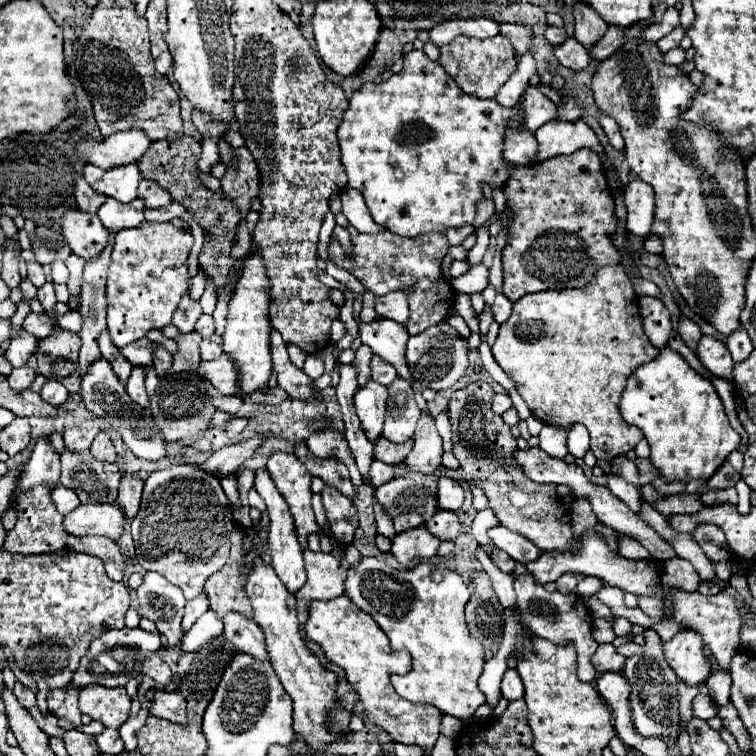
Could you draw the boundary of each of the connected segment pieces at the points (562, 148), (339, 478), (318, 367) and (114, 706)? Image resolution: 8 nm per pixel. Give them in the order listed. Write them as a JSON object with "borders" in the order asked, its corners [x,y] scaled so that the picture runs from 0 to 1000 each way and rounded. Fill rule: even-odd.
{"borders":[[[[728,159],[709,172],[709,185],[712,185],[714,214],[741,204],[757,204],[765,196],[780,196],[796,201],[796,193],[786,172],[772,159],[759,159],[759,161]]],[[[394,585],[392,587],[392,595],[389,601],[394,603],[394,608],[407,619],[407,624],[413,630],[421,630],[426,632],[431,640],[447,646],[452,653],[458,653],[458,659],[463,656],[466,664],[471,664],[471,646],[468,640],[463,638],[463,630],[460,630],[460,619],[450,611],[450,608],[434,608],[434,606],[418,606],[407,598],[405,593],[405,585]]],[[[407,468],[405,479],[402,479],[402,487],[399,487],[413,503],[423,500],[426,492],[429,492],[429,479],[426,479],[426,471],[423,468]]],[[[132,905],[108,907],[103,913],[103,931],[108,944],[138,955],[143,963],[159,963],[172,942],[172,921],[164,910],[140,910]]]]}

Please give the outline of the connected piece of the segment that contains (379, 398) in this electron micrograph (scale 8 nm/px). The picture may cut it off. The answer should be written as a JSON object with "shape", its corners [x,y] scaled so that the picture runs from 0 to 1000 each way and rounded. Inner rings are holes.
{"shape":[[[489,503],[479,513],[474,513],[474,519],[468,524],[471,548],[476,553],[479,569],[487,577],[487,582],[497,582],[505,574],[511,529],[513,529],[513,511],[503,511],[495,503]]]}

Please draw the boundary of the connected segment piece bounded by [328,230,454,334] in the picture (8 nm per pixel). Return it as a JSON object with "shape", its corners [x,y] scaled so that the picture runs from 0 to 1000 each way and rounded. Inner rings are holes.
{"shape":[[[503,307],[503,310],[471,310],[468,320],[468,349],[452,336],[447,320],[437,320],[434,336],[437,341],[466,360],[484,384],[492,384],[497,392],[508,392],[519,384],[540,384],[548,381],[542,392],[542,423],[537,434],[542,442],[556,442],[566,431],[579,429],[590,421],[593,410],[601,405],[601,381],[582,360],[582,344],[590,339],[593,317],[585,310],[563,310],[553,315],[526,315],[526,310]]]}

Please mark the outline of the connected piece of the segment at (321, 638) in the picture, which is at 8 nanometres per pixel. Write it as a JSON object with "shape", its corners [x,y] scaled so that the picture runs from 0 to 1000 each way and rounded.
{"shape":[[[447,788],[442,794],[421,794],[410,796],[410,817],[402,828],[407,844],[418,849],[431,870],[458,889],[458,899],[466,905],[466,913],[474,918],[474,926],[481,934],[481,947],[511,966],[521,981],[553,984],[558,989],[571,989],[585,942],[569,931],[548,931],[529,923],[516,905],[516,892],[537,892],[542,886],[542,865],[537,860],[521,862],[516,860],[516,849],[505,831],[492,820],[489,812],[468,804],[458,788]]]}

